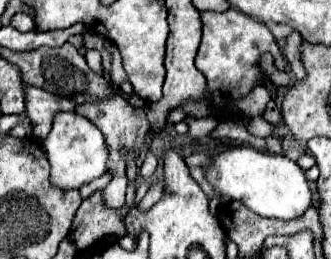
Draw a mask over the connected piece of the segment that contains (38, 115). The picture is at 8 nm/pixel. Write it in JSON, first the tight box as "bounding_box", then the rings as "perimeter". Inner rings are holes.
{"bounding_box":[25,86,75,138],"perimeter":[[[27,86],[25,90],[25,102],[27,102],[27,116],[29,120],[35,124],[33,134],[37,138],[47,138],[49,130],[51,130],[51,122],[53,116],[61,110],[75,110],[75,102],[69,98],[61,98],[57,94],[49,94],[41,88],[35,86]]]}

